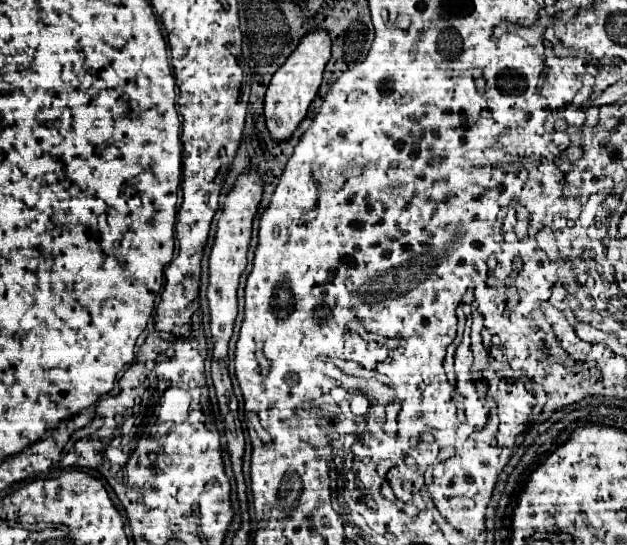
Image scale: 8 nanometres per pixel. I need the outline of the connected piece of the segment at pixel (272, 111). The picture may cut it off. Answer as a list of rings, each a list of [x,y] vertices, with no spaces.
[[[311,30],[295,52],[287,58],[287,62],[273,74],[273,80],[265,94],[265,124],[273,140],[285,142],[297,130],[301,120],[307,116],[307,108],[317,96],[321,86],[323,68],[331,58],[331,40],[325,30]]]

